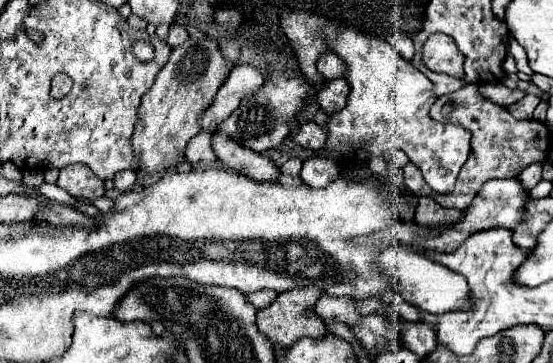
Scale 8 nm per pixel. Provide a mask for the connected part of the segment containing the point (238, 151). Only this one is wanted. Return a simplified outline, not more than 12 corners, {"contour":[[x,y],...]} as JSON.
{"contour":[[221,132],[213,150],[225,166],[251,180],[277,182],[273,160]]}

